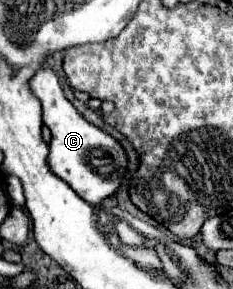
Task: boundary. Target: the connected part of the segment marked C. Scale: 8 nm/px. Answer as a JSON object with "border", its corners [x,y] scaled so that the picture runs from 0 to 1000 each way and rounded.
{"border":[[[185,218],[150,260],[124,273],[133,322],[185,363],[185,426],[219,446],[219,495],[210,495],[210,578],[253,606],[279,633],[348,675],[356,696],[391,709],[442,702],[459,682],[494,675],[536,619],[545,599],[545,529],[502,481],[485,481],[442,446],[382,426],[279,336],[253,260],[227,232]]]}

